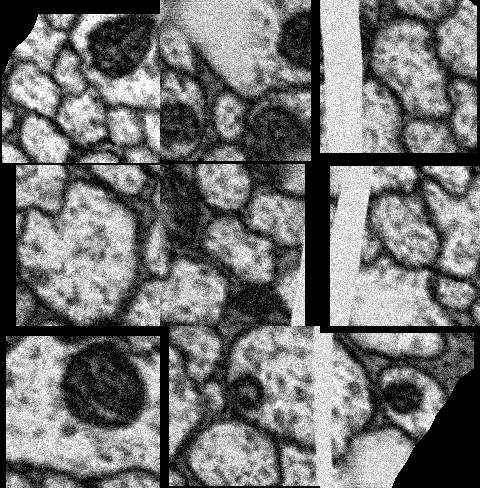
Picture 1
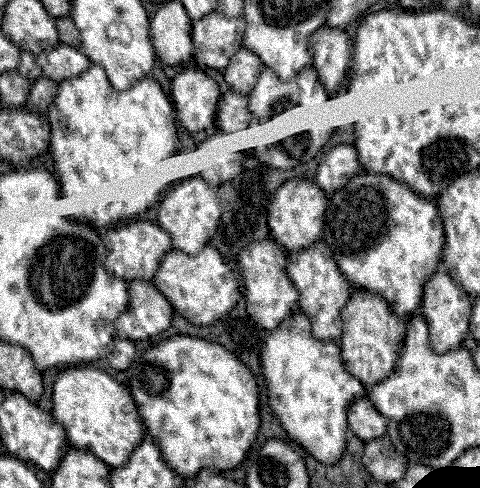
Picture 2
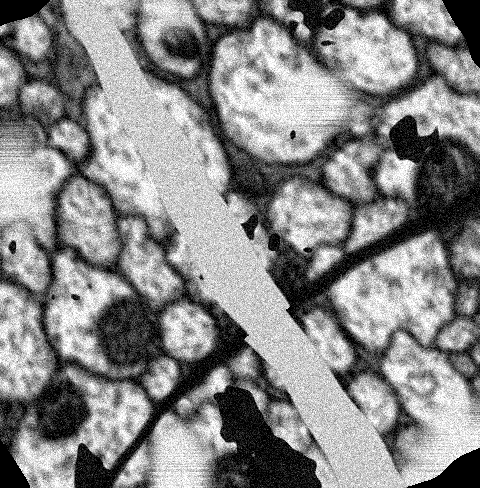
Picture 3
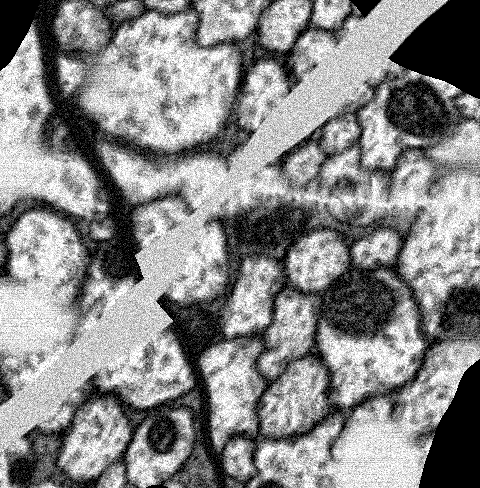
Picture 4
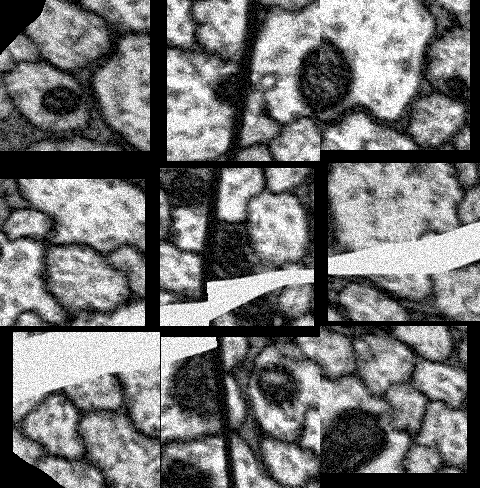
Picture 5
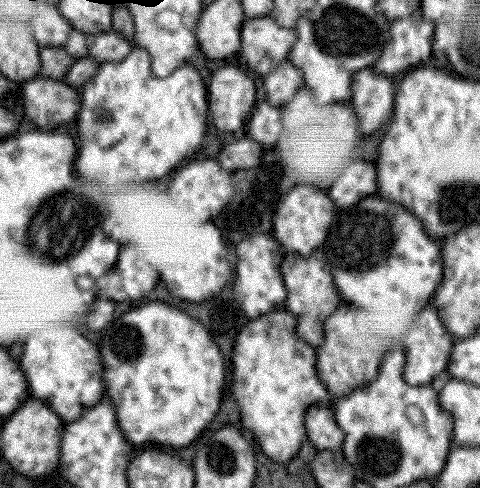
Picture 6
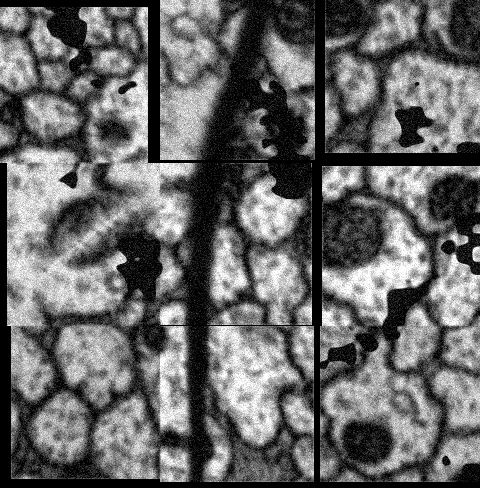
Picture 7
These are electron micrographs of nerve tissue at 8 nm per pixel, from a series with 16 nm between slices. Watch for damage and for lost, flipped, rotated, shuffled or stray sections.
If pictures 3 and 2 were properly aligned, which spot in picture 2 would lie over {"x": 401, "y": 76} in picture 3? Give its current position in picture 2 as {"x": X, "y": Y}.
{"x": 72, "y": 379}

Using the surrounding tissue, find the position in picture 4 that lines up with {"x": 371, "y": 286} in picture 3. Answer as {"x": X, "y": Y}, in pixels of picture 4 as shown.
{"x": 183, "y": 94}

